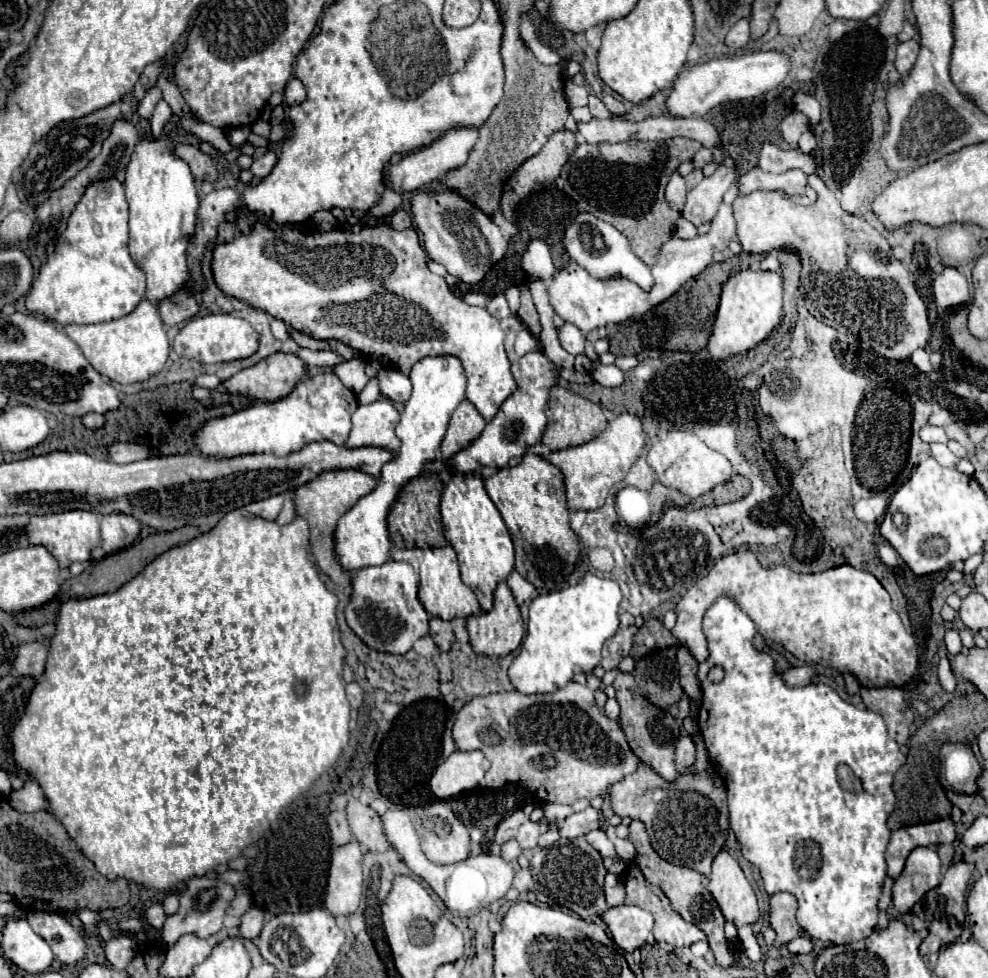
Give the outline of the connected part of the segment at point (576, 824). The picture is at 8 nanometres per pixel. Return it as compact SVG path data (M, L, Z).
M594 807L584 809L582 813L574 813L570 817L566 817L564 825L560 827L560 835L566 839L574 839L574 837L584 837L586 833L600 829L602 821L600 821L600 811L596 811Z

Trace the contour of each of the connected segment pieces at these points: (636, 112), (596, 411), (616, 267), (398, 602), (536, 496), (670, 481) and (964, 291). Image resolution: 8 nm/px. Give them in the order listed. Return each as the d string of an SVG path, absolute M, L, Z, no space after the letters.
M662 89L662 91L658 91L656 95L652 95L652 97L650 97L648 101L644 101L642 105L636 105L634 109L630 109L630 111L626 113L626 117L632 119L632 121L642 121L642 119L646 119L646 117L658 117L658 115L672 117L670 111L668 111L668 107L666 107L666 99L668 99L670 91L672 91L672 89Z
M554 387L550 391L550 401L548 401L546 415L548 415L548 427L546 427L544 435L542 435L542 443L548 445L552 451L588 443L596 435L600 435L608 425L606 415L600 409L600 405L592 403L592 401L588 401L588 399L568 391L568 389L564 389L564 387Z
M580 213L576 221L566 229L564 247L568 257L576 261L580 267L584 267L596 279L620 277L636 283L644 291L650 291L654 287L654 277L650 273L650 267L640 257L636 257L636 253L630 247L630 239L624 233L620 233L614 225L600 221L592 213Z
M386 561L378 567L362 567L352 581L352 599L346 607L350 629L372 649L404 655L414 641L428 633L428 613L418 599L418 573L402 561Z
M524 455L514 467L502 467L486 479L486 491L512 535L516 547L516 571L536 589L558 591L582 561L578 535L570 527L566 487L562 471L540 455Z
M690 431L666 433L666 437L662 437L656 445L652 445L652 449L648 453L648 465L656 471L658 481L662 485L674 487L691 499L696 499L700 495L708 493L710 489L714 489L716 485L724 485L732 479L730 461L726 459L726 455L720 455L714 449L710 449L704 441L700 441Z
M944 267L940 275L933 277L932 291L936 306L943 310L962 305L970 299L970 285L954 267Z

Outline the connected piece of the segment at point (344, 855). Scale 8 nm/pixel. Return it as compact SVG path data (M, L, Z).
M358 841L332 853L324 907L334 915L352 915L362 899L362 849Z

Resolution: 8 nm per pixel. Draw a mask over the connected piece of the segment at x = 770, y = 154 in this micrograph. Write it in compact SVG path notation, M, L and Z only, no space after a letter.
M764 143L758 165L770 173L786 173L790 169L802 169L804 173L812 173L814 169L812 157L804 155L802 151L784 151L774 143Z

